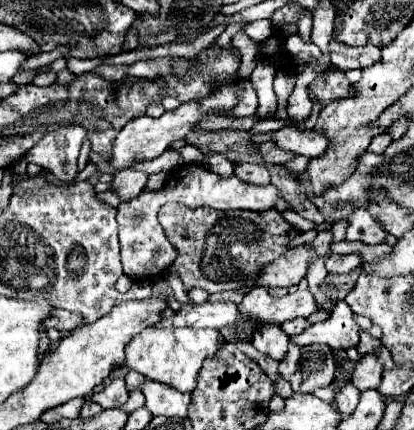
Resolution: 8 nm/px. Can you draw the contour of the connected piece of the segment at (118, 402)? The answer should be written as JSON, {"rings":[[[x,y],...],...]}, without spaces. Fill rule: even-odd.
{"rings":[[[114,378],[102,392],[94,394],[92,400],[96,404],[100,404],[104,410],[122,406],[128,400],[128,390],[126,390],[126,384],[124,384],[124,378]]]}

